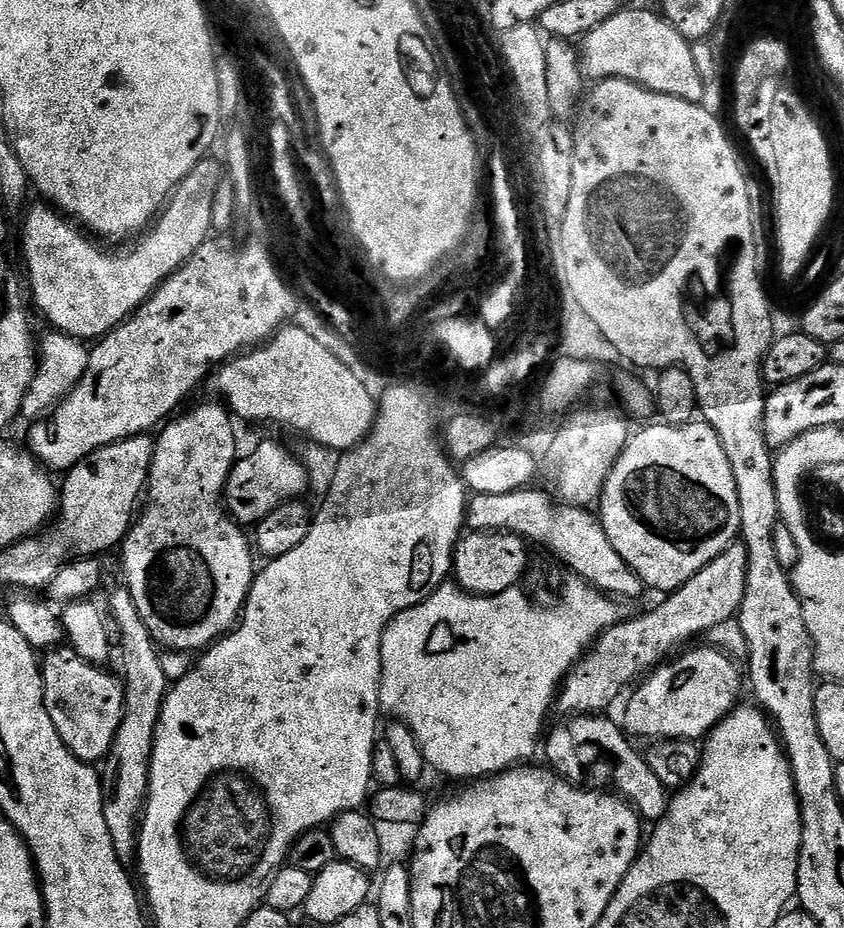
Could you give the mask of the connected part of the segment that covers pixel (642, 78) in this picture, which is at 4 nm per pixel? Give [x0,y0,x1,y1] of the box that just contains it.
[582,8,706,103]

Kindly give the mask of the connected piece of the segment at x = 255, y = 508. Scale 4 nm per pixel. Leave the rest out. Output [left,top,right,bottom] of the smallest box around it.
[226,440,307,526]

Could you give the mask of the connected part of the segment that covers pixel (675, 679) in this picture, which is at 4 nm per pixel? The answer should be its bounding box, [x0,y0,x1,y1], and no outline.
[622,646,744,741]

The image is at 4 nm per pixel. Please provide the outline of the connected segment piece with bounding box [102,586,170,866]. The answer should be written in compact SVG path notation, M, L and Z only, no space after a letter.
M119 586L108 596L107 611L110 613L111 621L118 624L122 632L122 640L119 651L124 651L124 721L118 730L114 740L114 746L109 750L102 764L102 779L104 781L104 817L106 826L110 826L110 838L114 838L114 850L118 858L125 864L131 865L138 856L138 825L142 819L144 805L148 798L148 779L152 769L152 747L156 737L156 727L160 711L164 705L164 698L168 695L170 682L166 678L166 670L162 670L161 649L152 639L150 630L146 630L146 622L142 614L138 614L138 606L134 606L134 598L127 586Z

